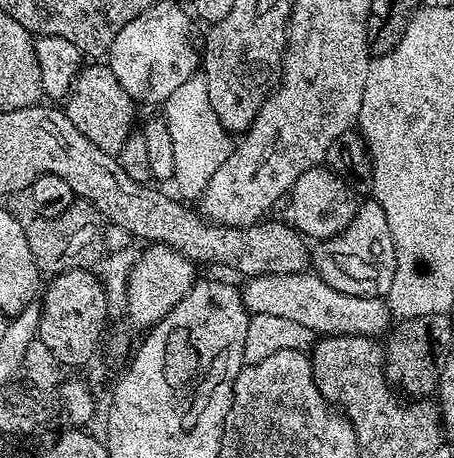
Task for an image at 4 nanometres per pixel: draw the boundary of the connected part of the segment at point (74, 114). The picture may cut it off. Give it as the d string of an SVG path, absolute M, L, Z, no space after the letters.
M89 63L77 72L77 78L73 81L73 86L69 96L63 102L63 108L67 119L99 147L99 151L107 151L111 154L118 154L123 151L123 143L127 143L129 136L135 132L133 125L133 108L135 102L133 98L119 87L115 75L110 71L108 64Z

